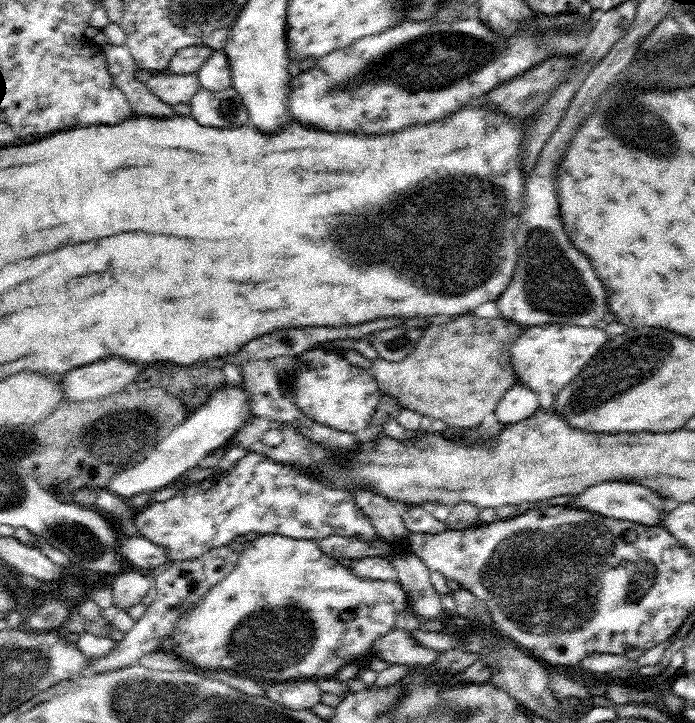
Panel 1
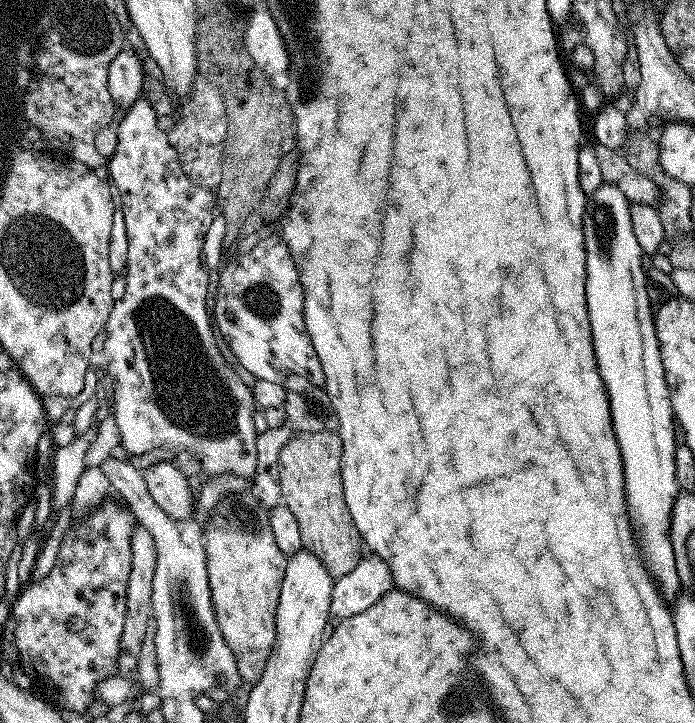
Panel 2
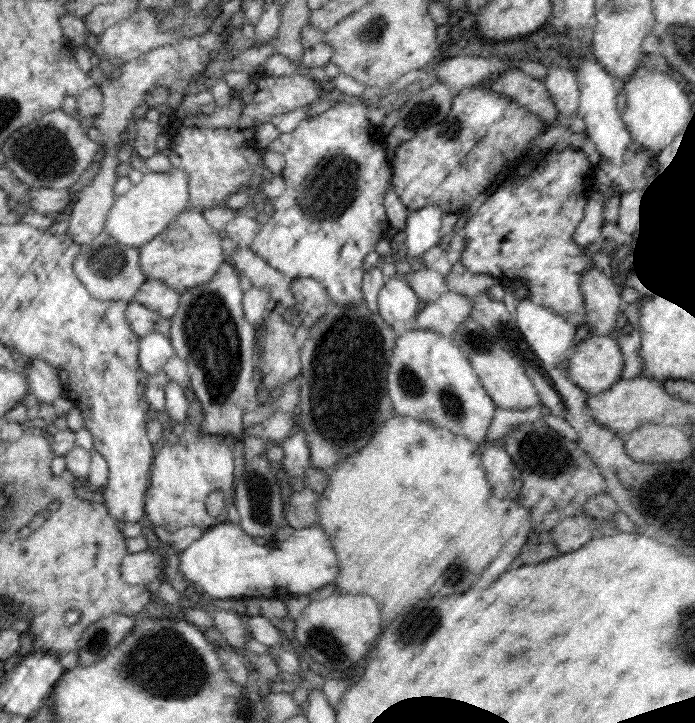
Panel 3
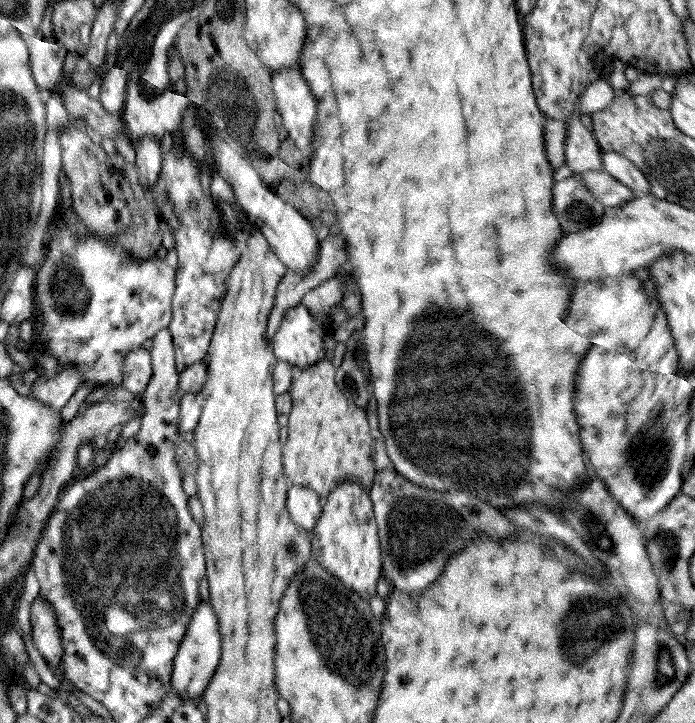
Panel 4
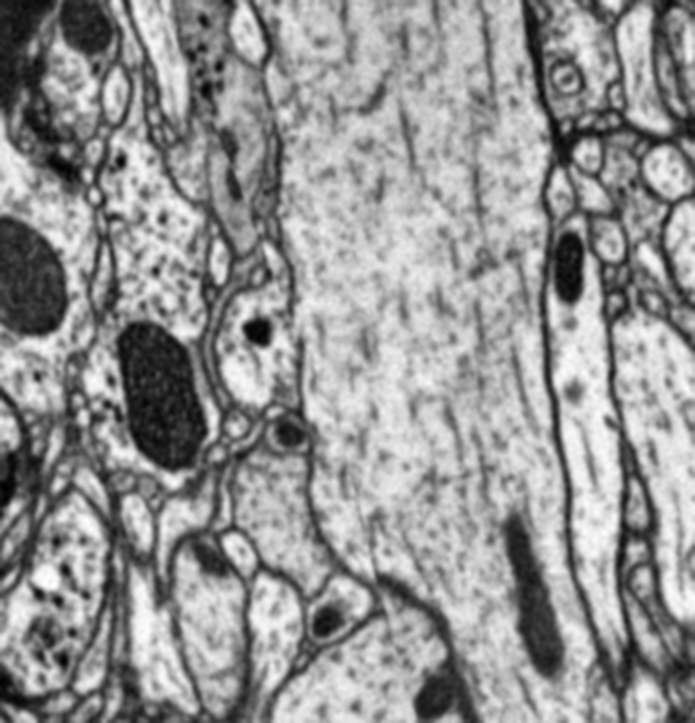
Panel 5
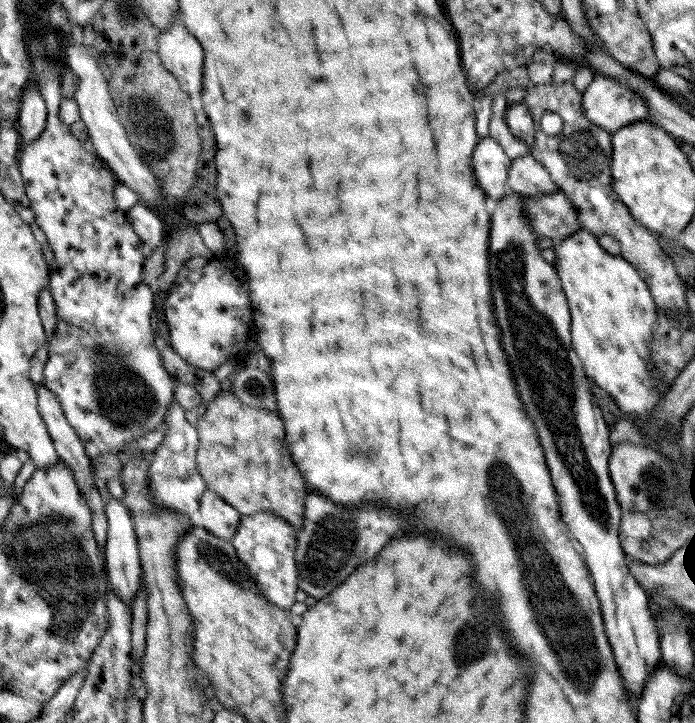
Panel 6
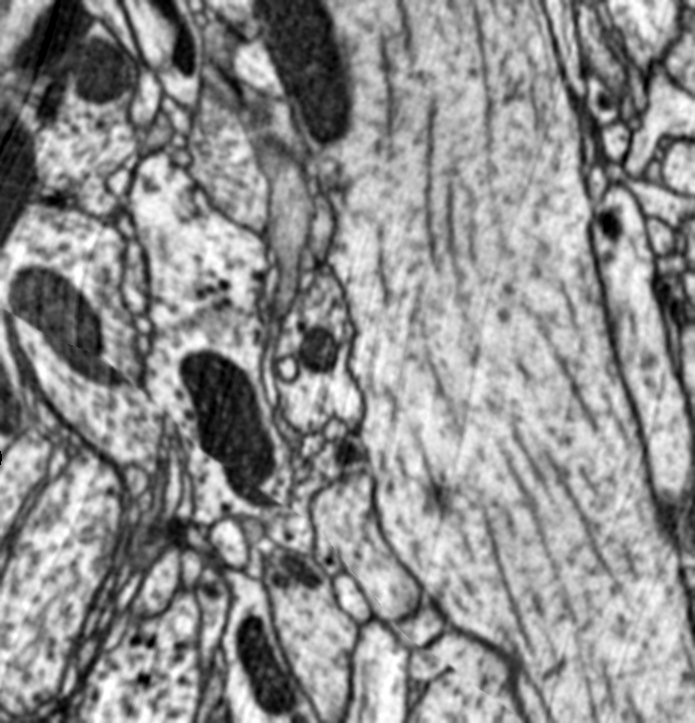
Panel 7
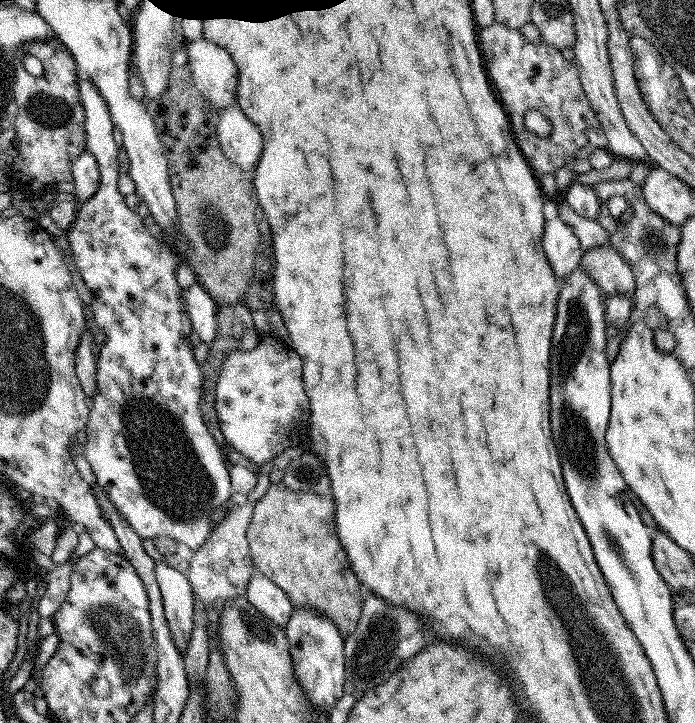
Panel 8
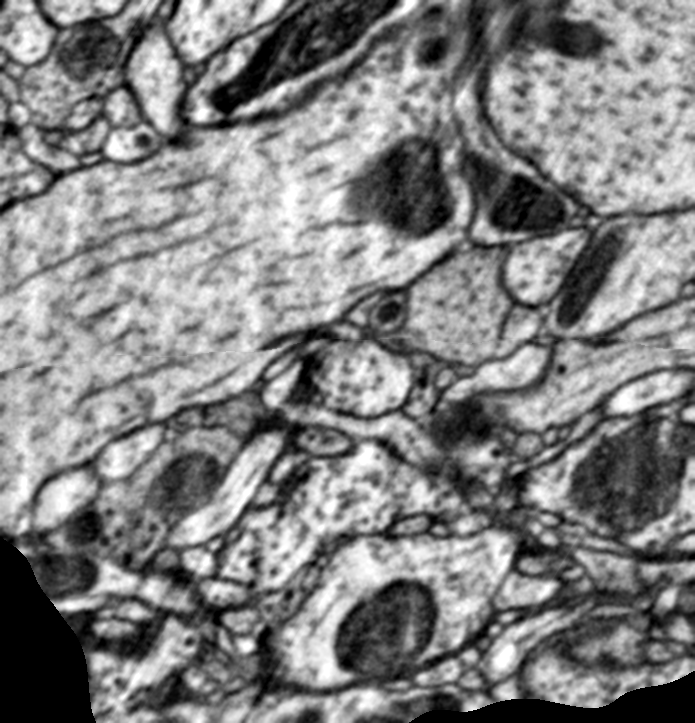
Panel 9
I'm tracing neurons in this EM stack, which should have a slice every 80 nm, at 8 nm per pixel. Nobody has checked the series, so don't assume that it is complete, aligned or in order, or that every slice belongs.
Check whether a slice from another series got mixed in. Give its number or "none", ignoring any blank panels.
3

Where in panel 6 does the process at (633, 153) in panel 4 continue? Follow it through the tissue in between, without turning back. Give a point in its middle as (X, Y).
(578, 162)

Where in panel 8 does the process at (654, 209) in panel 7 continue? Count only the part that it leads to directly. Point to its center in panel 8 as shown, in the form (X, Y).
(590, 234)

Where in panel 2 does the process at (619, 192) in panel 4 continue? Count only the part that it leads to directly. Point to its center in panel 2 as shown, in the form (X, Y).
(646, 227)

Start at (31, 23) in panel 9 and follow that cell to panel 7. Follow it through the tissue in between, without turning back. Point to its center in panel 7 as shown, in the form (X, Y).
(689, 168)

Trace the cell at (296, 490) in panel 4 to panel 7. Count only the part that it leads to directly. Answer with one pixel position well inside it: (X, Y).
(350, 599)

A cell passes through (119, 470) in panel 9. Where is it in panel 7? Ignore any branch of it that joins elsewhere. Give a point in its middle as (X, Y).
(251, 62)

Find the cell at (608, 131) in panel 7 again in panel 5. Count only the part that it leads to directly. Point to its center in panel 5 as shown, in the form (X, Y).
(587, 152)

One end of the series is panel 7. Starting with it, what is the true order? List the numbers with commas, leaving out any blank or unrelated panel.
7, 2, 5, 8, 6, 9, 1, 4

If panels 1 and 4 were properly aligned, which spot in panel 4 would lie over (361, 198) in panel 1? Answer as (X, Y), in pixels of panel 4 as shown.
(494, 360)

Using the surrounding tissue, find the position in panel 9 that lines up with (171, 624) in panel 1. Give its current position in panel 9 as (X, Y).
(288, 646)

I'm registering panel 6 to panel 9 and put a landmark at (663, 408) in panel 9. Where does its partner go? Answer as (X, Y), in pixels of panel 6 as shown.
(111, 602)

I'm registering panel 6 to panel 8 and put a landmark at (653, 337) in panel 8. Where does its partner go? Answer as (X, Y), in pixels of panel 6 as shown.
(596, 244)

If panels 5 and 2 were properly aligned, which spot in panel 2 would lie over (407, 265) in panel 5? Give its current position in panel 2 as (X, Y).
(450, 261)

